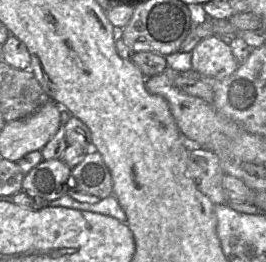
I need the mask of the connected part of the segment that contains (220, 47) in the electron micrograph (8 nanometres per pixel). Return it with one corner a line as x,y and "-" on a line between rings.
217,35
206,37
195,46
191,64
192,70
200,75
218,80
230,76
239,66
229,44

